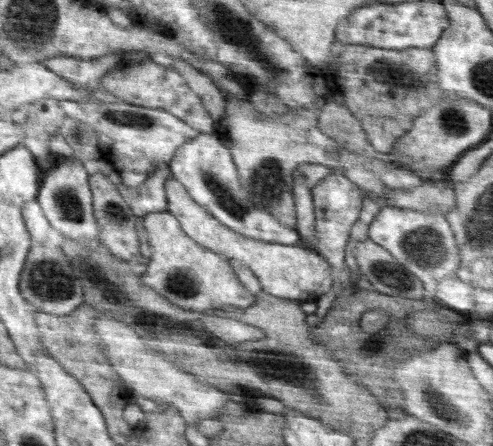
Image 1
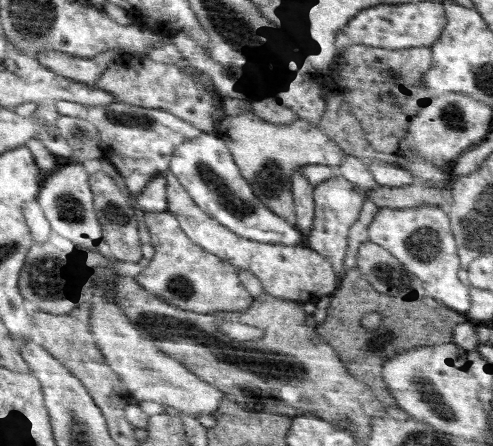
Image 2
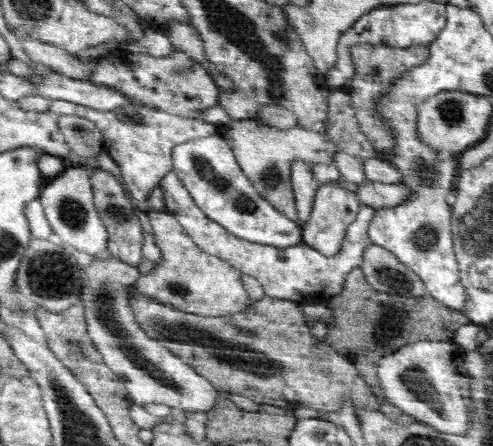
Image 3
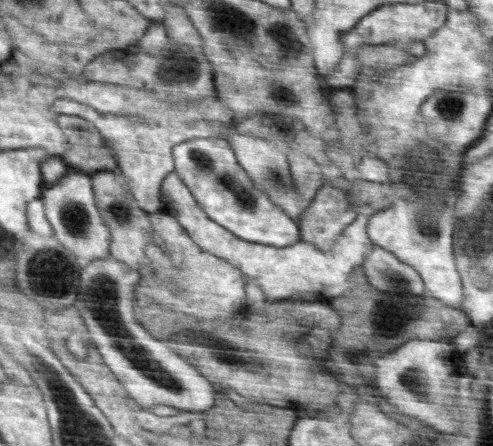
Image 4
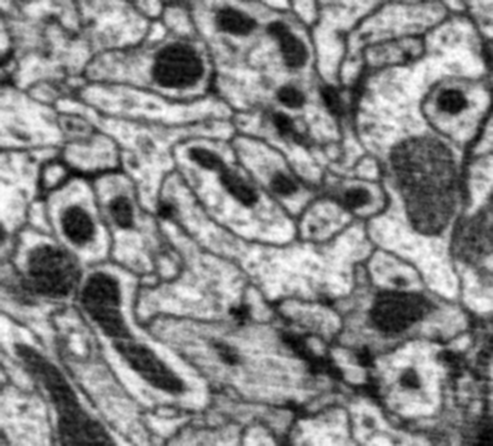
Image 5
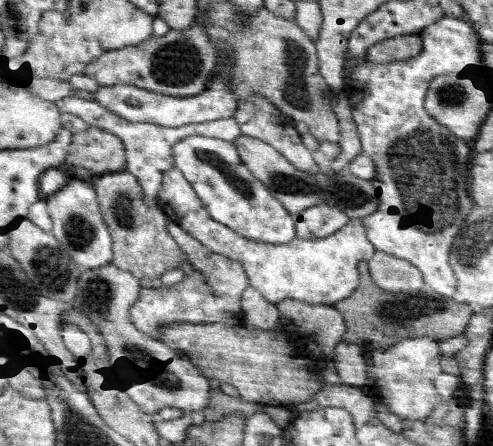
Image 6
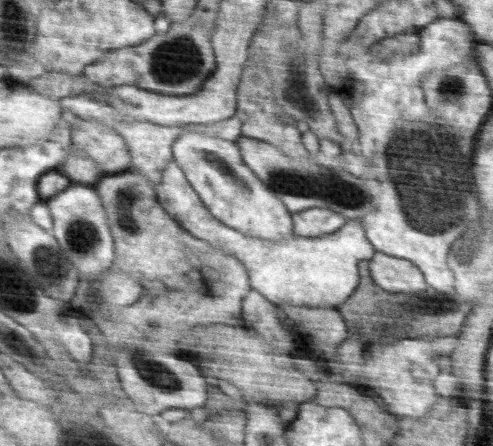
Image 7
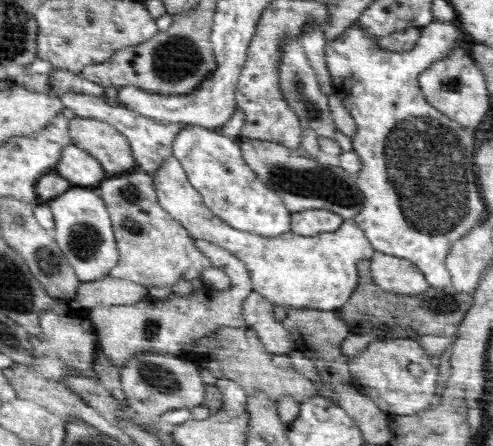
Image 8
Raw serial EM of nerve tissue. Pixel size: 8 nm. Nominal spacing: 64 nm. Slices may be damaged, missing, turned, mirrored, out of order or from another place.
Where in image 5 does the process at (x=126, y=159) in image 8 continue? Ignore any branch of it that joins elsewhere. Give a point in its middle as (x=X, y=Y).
(x=94, y=157)

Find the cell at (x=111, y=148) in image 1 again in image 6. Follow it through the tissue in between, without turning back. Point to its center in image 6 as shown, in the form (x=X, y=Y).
(x=149, y=146)

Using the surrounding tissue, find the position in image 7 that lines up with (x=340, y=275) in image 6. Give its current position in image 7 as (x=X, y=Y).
(x=340, y=275)

